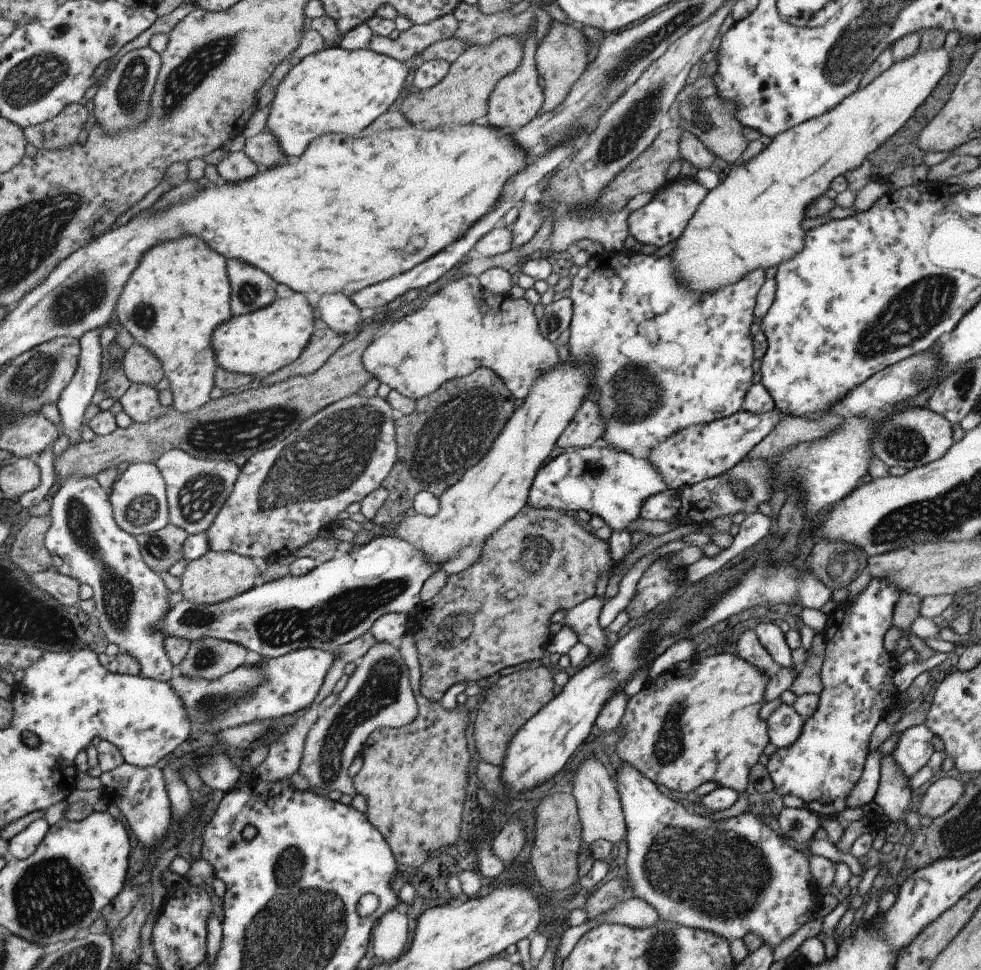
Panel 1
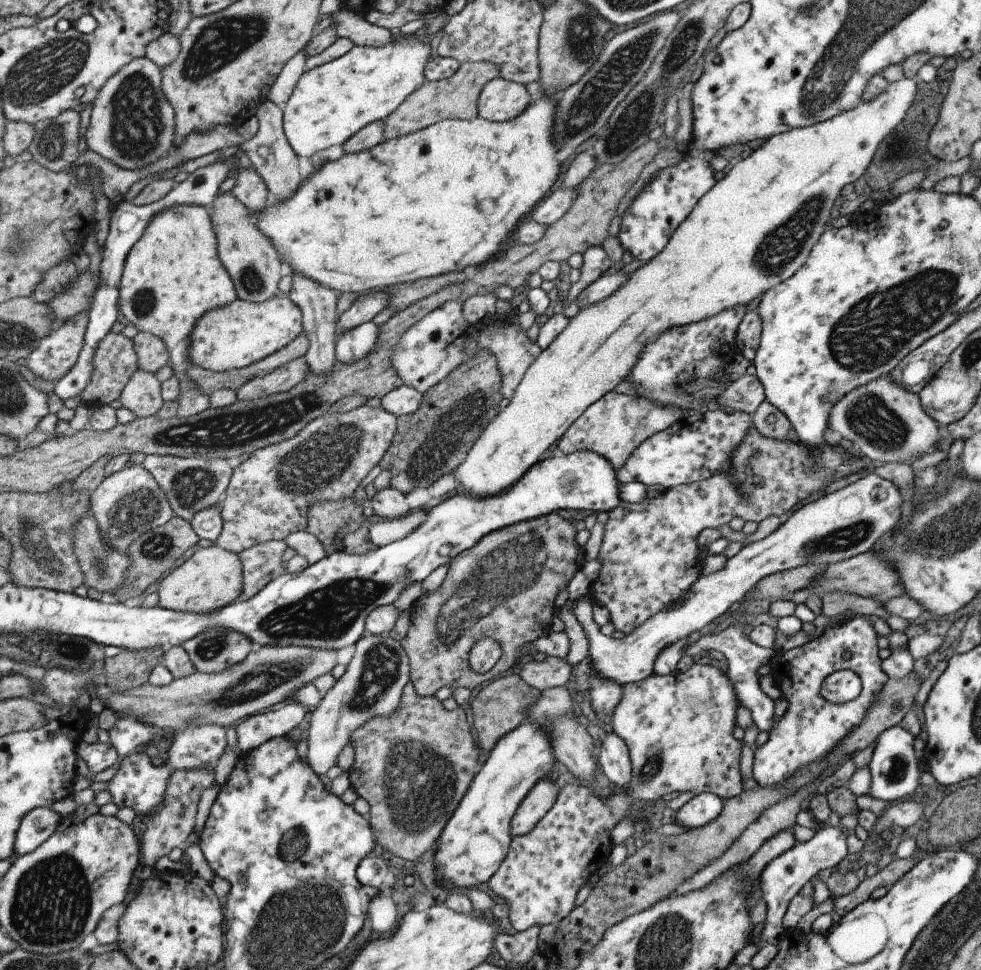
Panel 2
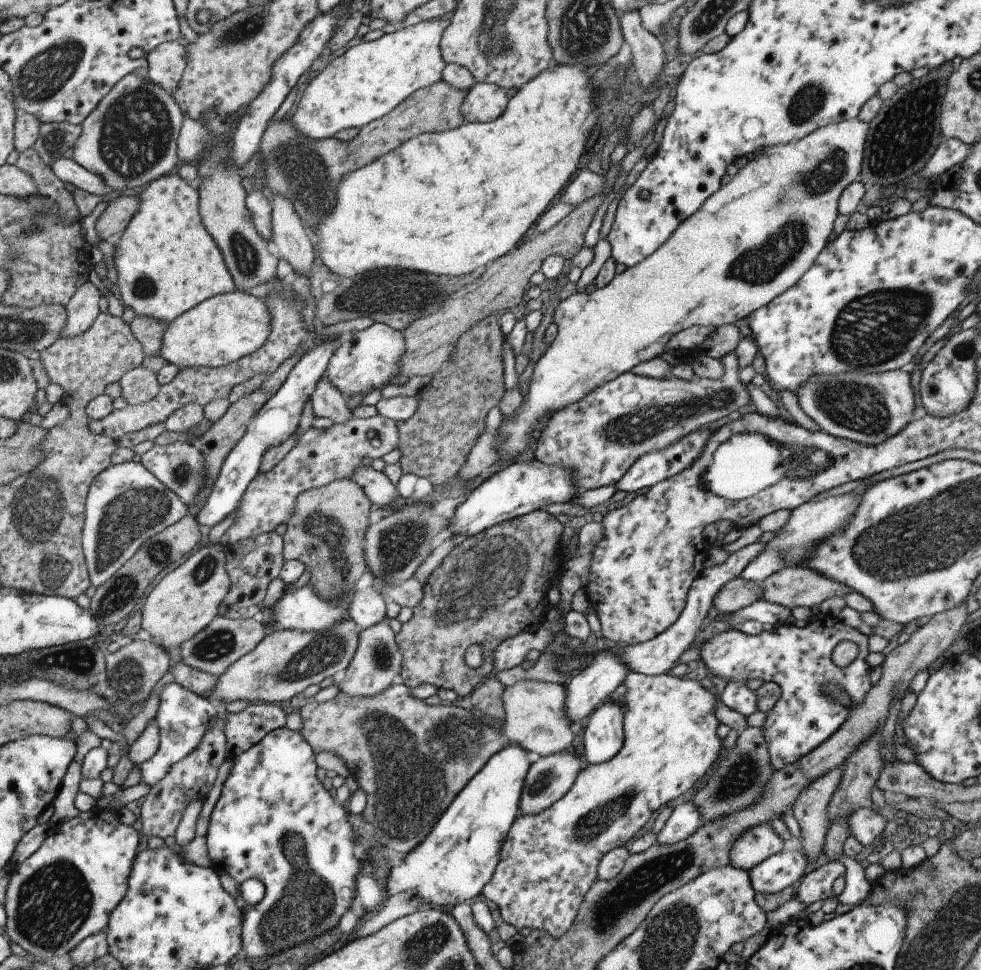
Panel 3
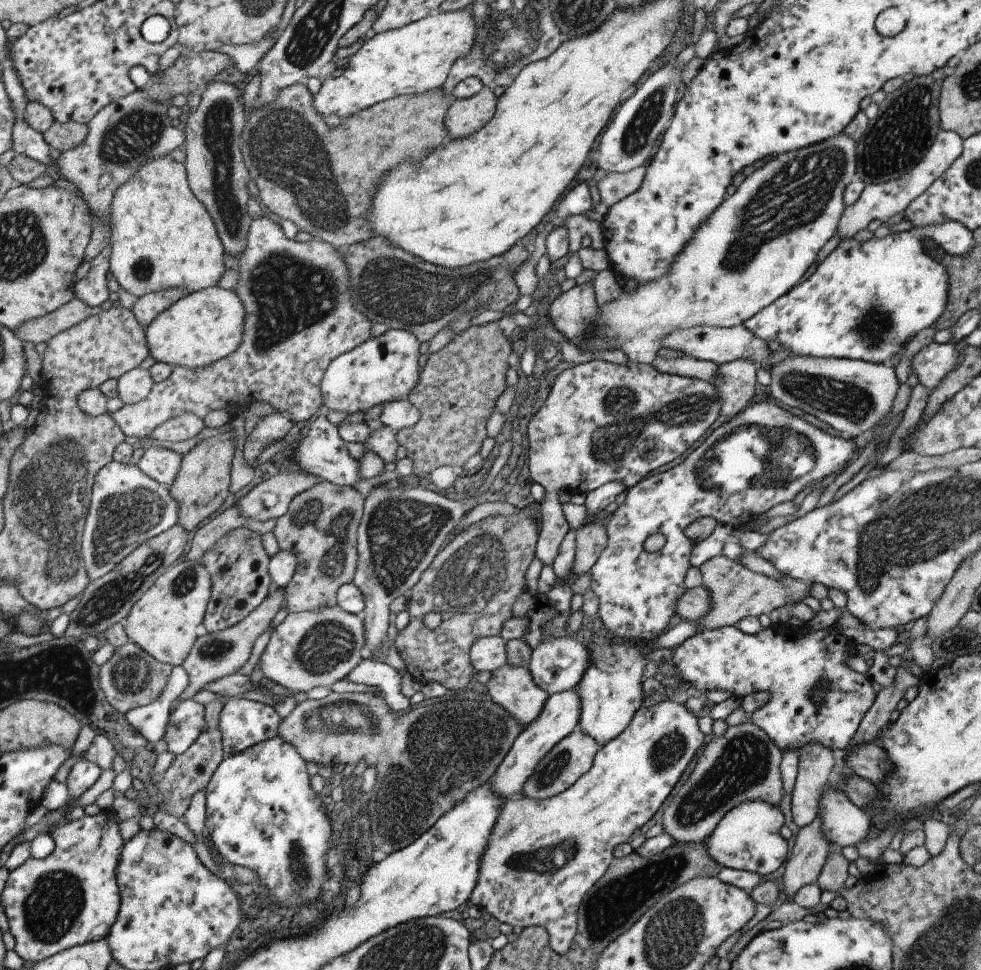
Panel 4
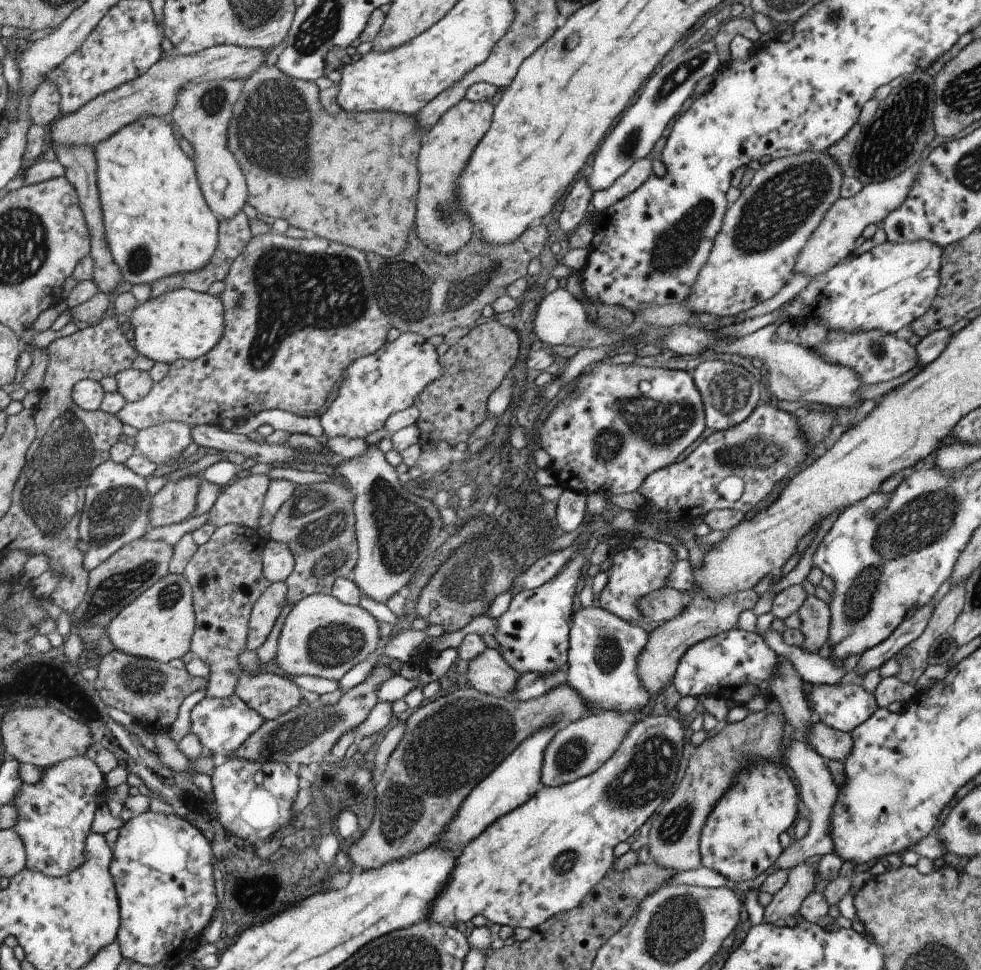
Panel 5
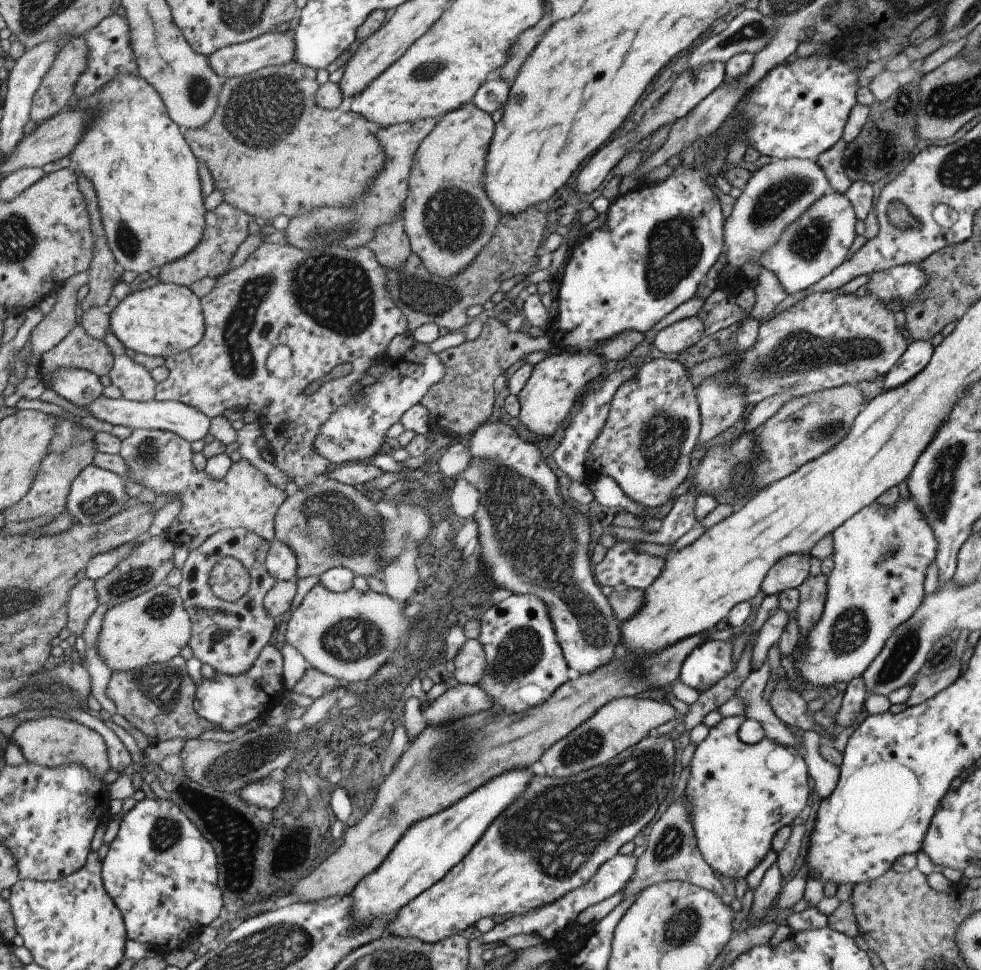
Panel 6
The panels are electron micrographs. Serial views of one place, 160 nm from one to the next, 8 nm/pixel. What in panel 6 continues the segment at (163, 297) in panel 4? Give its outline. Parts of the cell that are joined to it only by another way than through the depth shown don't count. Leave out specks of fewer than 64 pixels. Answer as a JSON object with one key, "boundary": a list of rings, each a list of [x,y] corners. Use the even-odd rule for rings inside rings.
{"boundary":[[[221,202],[219,206],[205,214],[205,228],[203,228],[203,238],[197,248],[185,254],[183,258],[177,258],[173,262],[164,265],[159,270],[159,282],[172,283],[189,288],[193,282],[198,282],[202,278],[215,279],[227,271],[229,262],[239,245],[247,238],[247,226],[251,217],[233,206],[228,206]]]}

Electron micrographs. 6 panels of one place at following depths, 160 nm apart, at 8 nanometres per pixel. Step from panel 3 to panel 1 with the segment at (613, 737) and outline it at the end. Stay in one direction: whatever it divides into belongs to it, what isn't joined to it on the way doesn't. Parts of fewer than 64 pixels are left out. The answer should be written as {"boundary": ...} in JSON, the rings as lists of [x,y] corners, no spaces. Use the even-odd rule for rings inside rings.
{"boundary":[[[625,761],[620,762],[615,772],[614,784],[618,792],[624,823],[626,824],[627,856],[625,858],[625,866],[628,876],[627,883],[631,886],[635,898],[647,901],[656,910],[659,920],[675,921],[677,925],[706,930],[708,933],[715,933],[720,937],[725,937],[729,942],[735,938],[743,938],[745,933],[755,933],[762,943],[768,944],[773,950],[779,942],[787,938],[792,932],[795,932],[812,915],[815,915],[815,910],[818,908],[818,901],[815,898],[816,884],[811,878],[805,858],[800,852],[783,844],[786,841],[783,836],[777,836],[773,830],[771,831],[763,822],[759,822],[759,819],[756,819],[750,813],[741,813],[729,819],[712,822],[702,816],[703,812],[695,814],[698,811],[697,808],[694,808],[693,814],[692,812],[687,812],[692,807],[681,801],[673,801],[665,797],[657,789],[656,784],[644,777],[637,769],[627,766]]]}

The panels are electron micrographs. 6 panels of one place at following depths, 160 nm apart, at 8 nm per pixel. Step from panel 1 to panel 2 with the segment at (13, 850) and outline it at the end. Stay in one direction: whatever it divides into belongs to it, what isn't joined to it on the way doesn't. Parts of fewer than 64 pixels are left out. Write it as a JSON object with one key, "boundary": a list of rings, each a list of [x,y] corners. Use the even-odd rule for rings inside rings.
{"boundary":[[[37,807],[25,814],[15,833],[13,854],[21,856],[37,848],[53,834],[58,820],[58,814],[47,807]]]}

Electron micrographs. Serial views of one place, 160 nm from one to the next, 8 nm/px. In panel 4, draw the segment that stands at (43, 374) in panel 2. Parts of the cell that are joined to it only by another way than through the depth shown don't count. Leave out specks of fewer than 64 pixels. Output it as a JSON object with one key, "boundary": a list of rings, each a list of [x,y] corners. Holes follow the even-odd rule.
{"boundary":[[[109,243],[99,252],[98,256],[90,261],[89,271],[79,282],[74,284],[74,298],[81,300],[83,304],[96,308],[108,300],[107,280],[109,258]]]}

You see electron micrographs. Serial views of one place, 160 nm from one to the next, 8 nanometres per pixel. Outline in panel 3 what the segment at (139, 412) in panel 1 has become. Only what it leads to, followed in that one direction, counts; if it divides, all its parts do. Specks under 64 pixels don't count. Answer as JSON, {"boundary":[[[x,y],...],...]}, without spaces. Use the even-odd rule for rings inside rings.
{"boundary":[[[142,367],[133,368],[121,376],[118,381],[121,387],[121,398],[129,406],[141,406],[153,400],[159,392],[156,374]]]}

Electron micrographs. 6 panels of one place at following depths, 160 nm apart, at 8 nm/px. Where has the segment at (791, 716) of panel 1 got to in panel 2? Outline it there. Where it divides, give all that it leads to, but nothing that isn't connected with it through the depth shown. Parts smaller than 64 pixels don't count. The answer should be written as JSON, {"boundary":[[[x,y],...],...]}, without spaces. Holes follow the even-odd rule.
{"boundary":[[[734,623],[732,627],[727,627],[716,635],[699,638],[693,646],[686,645],[684,654],[694,656],[700,650],[705,649],[721,652],[727,661],[726,677],[734,687],[734,693],[736,694],[736,700],[739,706],[747,708],[750,718],[758,730],[765,731],[768,734],[770,728],[777,722],[777,718],[773,719],[773,700],[759,689],[757,676],[760,667],[770,664],[771,658],[776,652],[772,648],[763,648],[749,642],[747,637],[745,637],[746,632],[743,624]]]}

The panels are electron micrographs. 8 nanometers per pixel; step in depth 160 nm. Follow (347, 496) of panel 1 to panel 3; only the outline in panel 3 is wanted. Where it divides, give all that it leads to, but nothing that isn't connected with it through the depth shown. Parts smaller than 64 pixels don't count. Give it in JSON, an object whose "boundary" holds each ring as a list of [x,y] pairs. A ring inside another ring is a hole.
{"boundary":[[[378,414],[372,418],[351,416],[346,422],[335,422],[325,430],[310,428],[271,470],[251,478],[239,500],[234,523],[227,526],[219,545],[231,546],[273,532],[276,526],[287,524],[291,514],[295,514],[295,498],[301,492],[326,486],[335,480],[349,480],[353,470],[361,465],[362,458],[380,459],[396,447],[396,423]]]}

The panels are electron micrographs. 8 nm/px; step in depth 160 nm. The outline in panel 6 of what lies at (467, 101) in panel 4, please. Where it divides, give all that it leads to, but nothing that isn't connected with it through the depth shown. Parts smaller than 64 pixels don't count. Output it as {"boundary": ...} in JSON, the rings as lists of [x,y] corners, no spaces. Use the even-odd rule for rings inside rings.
{"boundary":[[[471,102],[441,116],[435,128],[419,144],[408,177],[407,198],[403,202],[403,230],[409,238],[411,253],[415,254],[425,270],[440,278],[458,274],[475,258],[479,250],[491,240],[501,214],[489,204],[483,194],[483,166],[489,140],[493,136],[491,116]]]}

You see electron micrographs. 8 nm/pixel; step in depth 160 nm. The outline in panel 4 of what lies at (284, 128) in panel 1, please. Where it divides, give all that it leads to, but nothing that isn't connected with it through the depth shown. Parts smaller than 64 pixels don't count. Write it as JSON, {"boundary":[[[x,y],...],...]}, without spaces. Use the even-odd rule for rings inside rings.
{"boundary":[[[466,8],[455,12],[437,10],[402,28],[375,34],[363,42],[347,61],[339,63],[339,66],[342,65],[341,75],[333,78],[330,75],[325,77],[319,90],[312,96],[311,106],[313,106],[315,114],[319,114],[322,119],[329,114],[335,114],[342,121],[383,101],[401,96],[424,94],[439,89],[445,82],[455,58],[467,56],[471,52],[475,41],[475,32],[473,16]]]}

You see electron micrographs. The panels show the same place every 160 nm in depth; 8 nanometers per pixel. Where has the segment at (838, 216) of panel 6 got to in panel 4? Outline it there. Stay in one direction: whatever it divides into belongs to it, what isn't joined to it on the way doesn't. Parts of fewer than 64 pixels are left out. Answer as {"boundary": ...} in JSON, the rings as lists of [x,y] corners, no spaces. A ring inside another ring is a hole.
{"boundary":[[[940,130],[935,136],[935,142],[931,144],[931,148],[927,150],[923,159],[911,168],[902,178],[889,180],[882,184],[865,185],[859,198],[851,204],[851,206],[844,206],[837,228],[835,228],[835,236],[839,240],[847,240],[853,238],[857,232],[867,229],[867,225],[872,220],[887,221],[891,216],[903,213],[903,210],[915,199],[919,194],[922,194],[930,185],[939,178],[945,170],[955,161],[955,158],[961,154],[963,139],[961,139],[955,132]]]}

